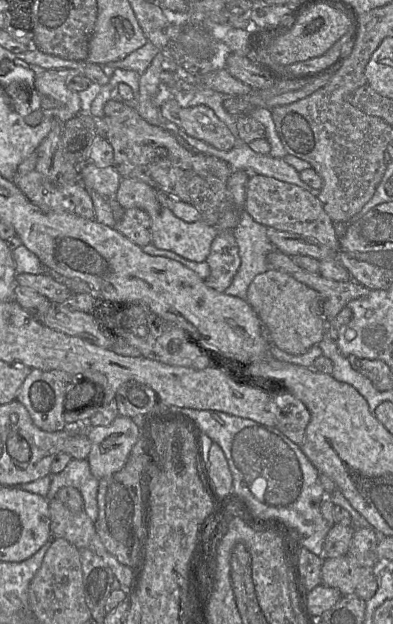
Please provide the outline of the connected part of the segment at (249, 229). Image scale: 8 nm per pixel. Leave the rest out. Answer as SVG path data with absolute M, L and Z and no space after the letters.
M247 211L240 213L234 237L239 247L241 264L232 283L225 290L227 295L245 299L254 278L270 270L266 257L276 249L268 238L267 229L268 227L257 223Z

